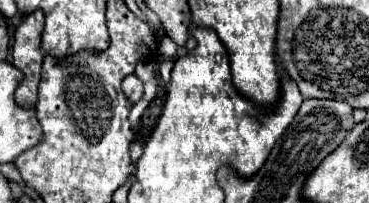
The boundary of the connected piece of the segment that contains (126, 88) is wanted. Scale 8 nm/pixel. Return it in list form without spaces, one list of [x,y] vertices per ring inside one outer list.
[[[129,75],[123,81],[123,93],[131,103],[137,103],[143,97],[143,83],[135,75]]]

